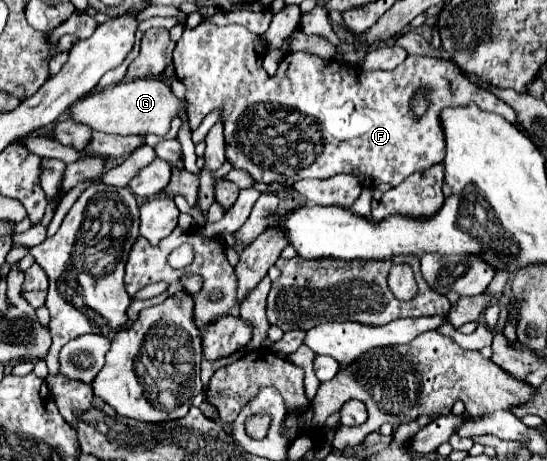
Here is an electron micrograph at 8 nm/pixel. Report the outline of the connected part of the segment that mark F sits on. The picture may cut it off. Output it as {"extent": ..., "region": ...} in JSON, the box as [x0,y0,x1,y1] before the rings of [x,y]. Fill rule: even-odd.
{"extent":[173,22,515,188],"region":[[[201,22],[197,28],[185,30],[183,36],[179,38],[179,42],[175,44],[175,50],[173,50],[173,62],[177,64],[177,78],[181,78],[181,82],[187,88],[187,104],[189,104],[187,114],[189,114],[189,126],[191,126],[191,130],[197,130],[197,126],[203,122],[203,118],[211,110],[219,108],[221,110],[219,120],[223,122],[223,134],[225,134],[225,156],[227,156],[227,160],[231,162],[233,168],[247,172],[255,182],[267,182],[267,184],[269,182],[283,182],[287,186],[293,186],[295,182],[299,182],[303,178],[327,180],[327,178],[337,176],[337,174],[353,174],[353,176],[359,178],[359,182],[365,188],[373,188],[379,182],[389,182],[389,184],[397,186],[409,174],[423,172],[423,170],[431,168],[433,164],[439,164],[445,158],[445,136],[441,134],[441,120],[439,120],[439,112],[443,108],[475,102],[481,110],[495,112],[495,114],[499,114],[505,120],[509,120],[509,122],[515,124],[515,116],[513,116],[513,110],[509,106],[501,104],[501,100],[497,100],[491,92],[481,92],[481,88],[477,88],[475,84],[469,84],[469,80],[465,80],[463,72],[453,62],[447,62],[447,60],[433,60],[433,58],[423,58],[423,56],[407,56],[405,62],[399,64],[393,72],[383,72],[383,70],[365,72],[365,70],[359,70],[359,68],[353,68],[353,66],[337,64],[333,58],[327,60],[327,58],[319,58],[319,56],[309,54],[309,52],[291,52],[291,54],[285,54],[283,56],[277,74],[275,76],[267,76],[267,72],[263,68],[263,48],[259,44],[261,44],[259,36],[253,36],[245,26],[217,26],[213,22]],[[421,86],[427,86],[431,90],[429,92],[429,110],[425,112],[425,116],[421,120],[417,120],[413,116],[413,112],[411,112],[409,102],[411,102],[413,94],[417,92],[417,88],[421,88]]]}

